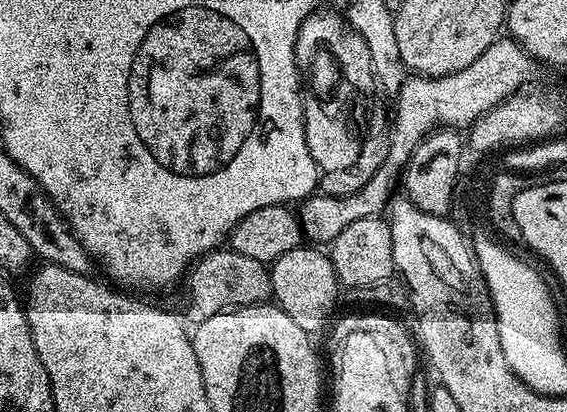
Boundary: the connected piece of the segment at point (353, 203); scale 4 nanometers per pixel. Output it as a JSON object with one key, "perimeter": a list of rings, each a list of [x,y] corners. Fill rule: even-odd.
{"perimeter":[[[500,37],[493,45],[489,45],[489,49],[485,49],[485,53],[481,53],[481,57],[477,57],[477,61],[473,61],[473,65],[457,73],[442,75],[440,79],[416,74],[404,78],[394,100],[393,126],[386,136],[387,156],[377,173],[369,177],[369,182],[360,191],[346,195],[344,199],[316,193],[302,200],[298,204],[297,214],[304,236],[312,244],[330,245],[337,233],[345,229],[345,225],[353,225],[353,221],[361,221],[365,217],[382,216],[391,199],[395,178],[404,174],[415,147],[421,145],[426,135],[439,128],[470,128],[475,120],[487,111],[492,111],[498,103],[505,102],[516,91],[526,88],[530,84],[527,82],[535,75],[535,67],[537,60],[528,55],[520,43],[510,37]]]}

